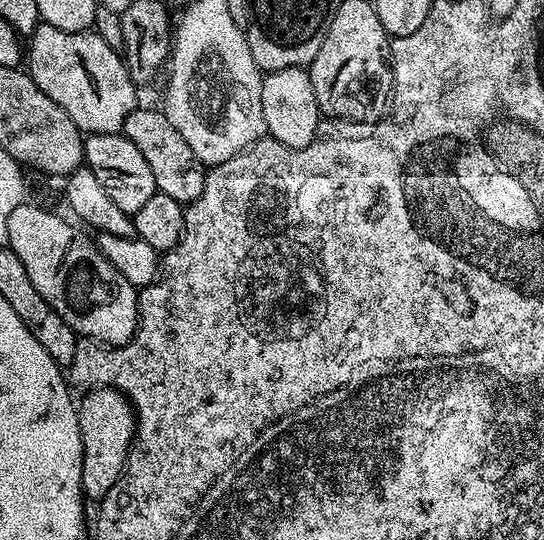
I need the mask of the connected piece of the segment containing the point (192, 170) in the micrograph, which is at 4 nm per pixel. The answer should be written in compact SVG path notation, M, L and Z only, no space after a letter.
M137 106L126 118L122 134L126 138L130 138L130 142L134 142L134 146L138 146L142 158L146 158L150 170L154 173L156 191L170 194L170 198L174 198L179 204L185 206L191 204L193 200L197 200L202 194L206 175L205 165L201 164L199 158L194 154L194 150L190 150L186 138L182 138L182 134L178 134L178 130L174 130L174 122L170 122L170 118L159 107Z

